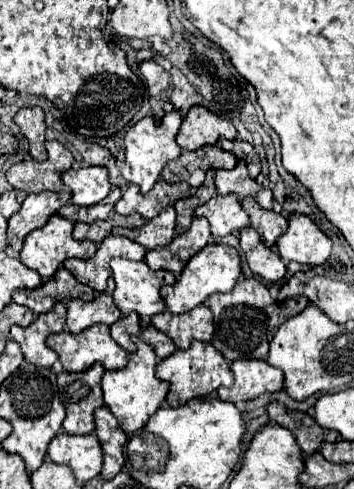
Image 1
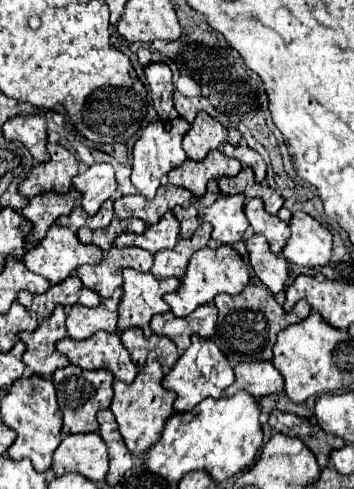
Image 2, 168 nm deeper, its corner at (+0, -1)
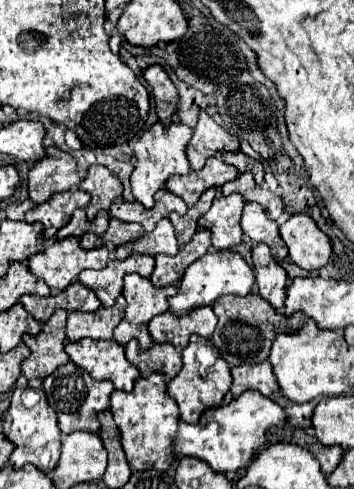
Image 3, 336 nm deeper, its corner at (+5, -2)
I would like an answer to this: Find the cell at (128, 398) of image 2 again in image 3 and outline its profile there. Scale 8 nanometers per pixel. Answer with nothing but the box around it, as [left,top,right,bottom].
[111,372,179,470]

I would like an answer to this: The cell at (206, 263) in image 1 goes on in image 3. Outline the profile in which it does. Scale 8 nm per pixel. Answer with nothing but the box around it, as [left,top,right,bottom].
[169,250,255,316]

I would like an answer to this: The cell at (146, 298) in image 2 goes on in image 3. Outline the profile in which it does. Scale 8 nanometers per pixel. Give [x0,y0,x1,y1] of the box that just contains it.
[113,274,177,350]

